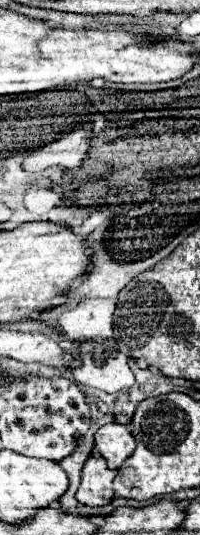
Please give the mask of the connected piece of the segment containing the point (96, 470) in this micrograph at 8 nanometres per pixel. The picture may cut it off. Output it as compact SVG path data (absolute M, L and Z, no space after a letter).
M90 457L86 459L82 467L82 481L76 491L76 499L82 505L106 505L112 501L112 479L116 477L114 469L106 467L106 461L102 457Z

